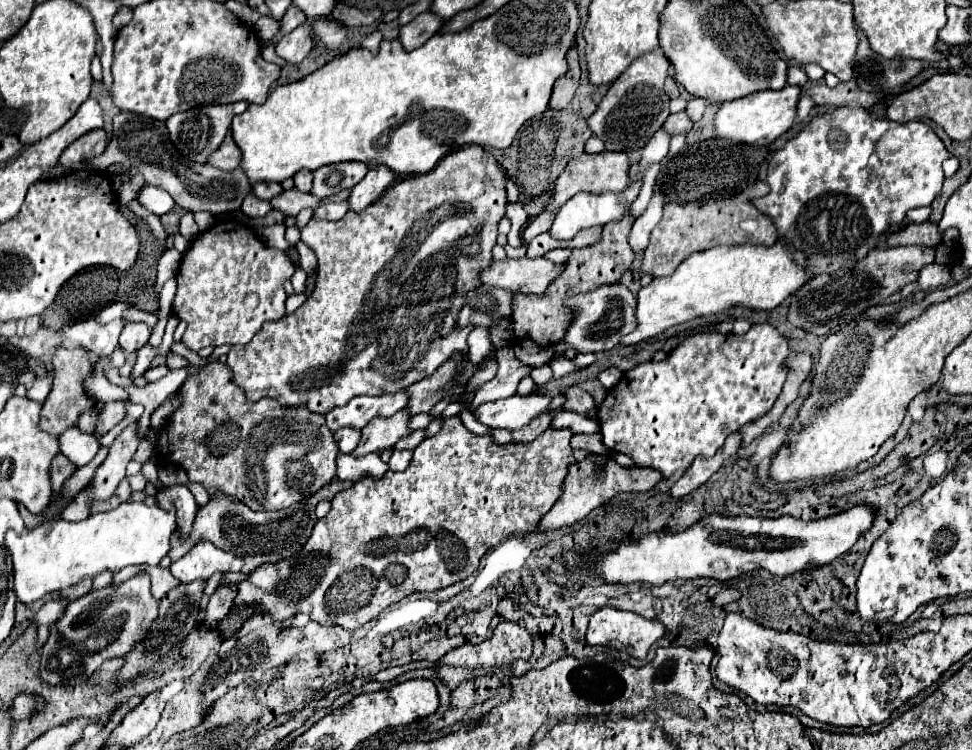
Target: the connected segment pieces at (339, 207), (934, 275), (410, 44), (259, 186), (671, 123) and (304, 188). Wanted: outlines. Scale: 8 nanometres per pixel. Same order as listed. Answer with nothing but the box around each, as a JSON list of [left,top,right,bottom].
[[313,202,349,221],[918,264,952,290],[398,12,446,50],[254,182,282,202],[664,112,692,136],[294,170,312,192]]

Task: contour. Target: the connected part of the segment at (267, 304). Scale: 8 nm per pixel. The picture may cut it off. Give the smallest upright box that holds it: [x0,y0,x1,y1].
[174,220,296,352]

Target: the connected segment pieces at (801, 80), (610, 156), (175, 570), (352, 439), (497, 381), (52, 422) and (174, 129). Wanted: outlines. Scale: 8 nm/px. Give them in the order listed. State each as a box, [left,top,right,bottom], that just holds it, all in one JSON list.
[[787,67,808,88],[524,152,628,244],[170,540,242,584],[334,426,362,452],[472,346,532,408],[38,346,96,436],[166,102,248,164]]

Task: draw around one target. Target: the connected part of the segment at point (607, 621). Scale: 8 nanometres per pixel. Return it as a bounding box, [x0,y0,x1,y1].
[586,606,666,660]

